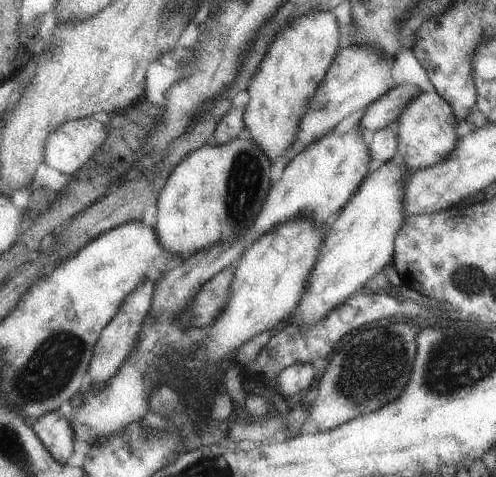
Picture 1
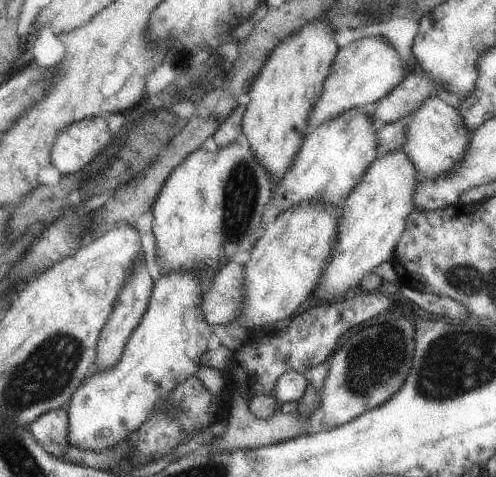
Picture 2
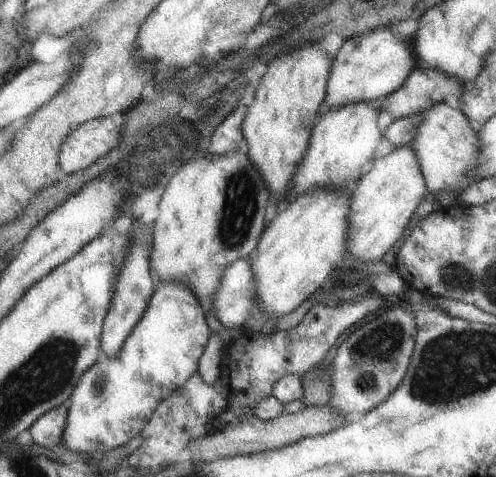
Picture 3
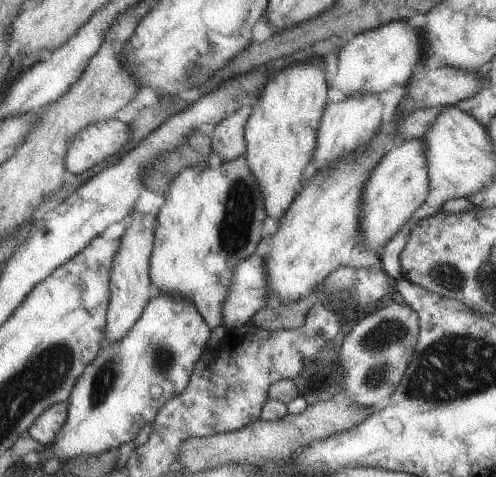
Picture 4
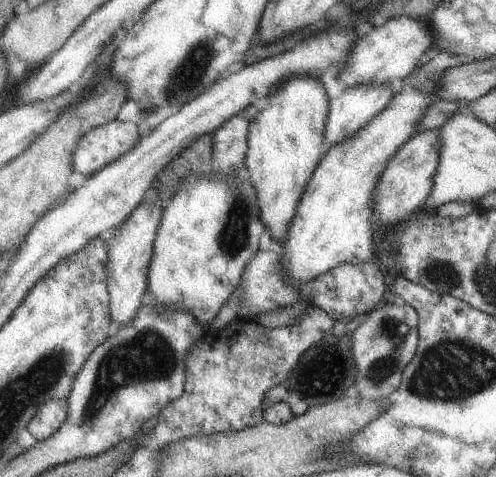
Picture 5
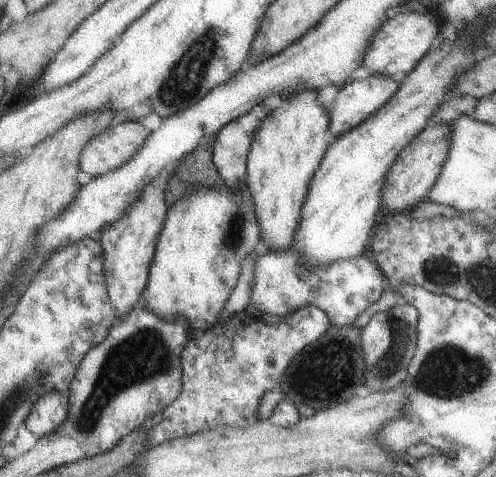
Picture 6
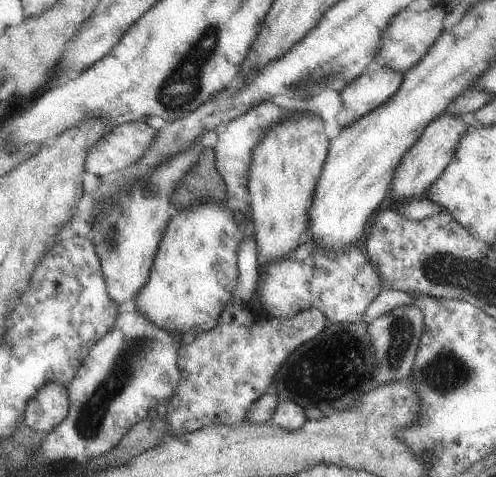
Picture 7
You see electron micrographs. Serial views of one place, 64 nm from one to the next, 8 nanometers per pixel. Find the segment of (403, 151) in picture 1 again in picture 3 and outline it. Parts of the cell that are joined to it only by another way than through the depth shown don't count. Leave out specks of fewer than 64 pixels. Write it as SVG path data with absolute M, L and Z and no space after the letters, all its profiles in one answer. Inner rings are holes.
M443 102L433 104L419 114L421 116L413 140L407 146L417 158L419 170L427 184L427 194L441 192L445 188L455 188L461 194L467 186L473 184L469 170L473 168L473 162L477 158L477 132L471 128L469 120L463 116L461 110L453 110Z

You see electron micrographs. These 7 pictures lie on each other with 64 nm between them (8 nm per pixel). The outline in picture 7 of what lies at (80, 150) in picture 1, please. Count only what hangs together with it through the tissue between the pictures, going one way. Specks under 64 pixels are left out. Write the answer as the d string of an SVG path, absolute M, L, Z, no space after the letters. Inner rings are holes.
M127 122L113 126L113 130L101 136L85 154L83 172L103 178L131 166L151 144L157 130L145 122Z

